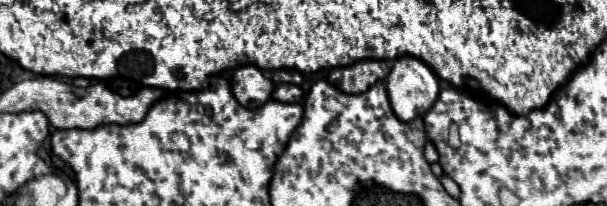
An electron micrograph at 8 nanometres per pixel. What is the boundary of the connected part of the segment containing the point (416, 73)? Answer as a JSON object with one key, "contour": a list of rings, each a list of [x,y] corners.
{"contour":[[[412,56],[396,60],[388,74],[386,88],[392,110],[402,122],[412,122],[414,118],[424,116],[440,94],[436,74],[430,66]]]}

